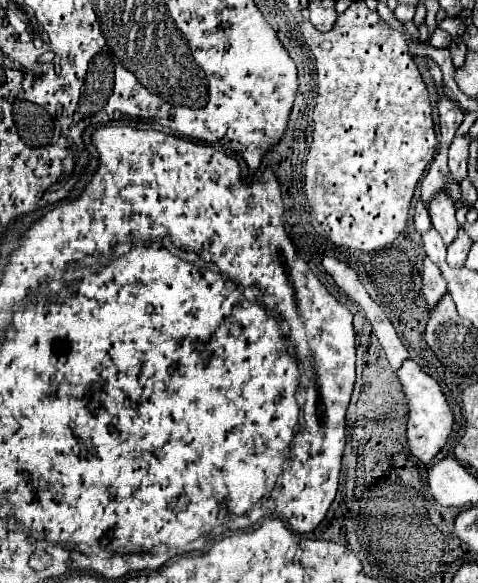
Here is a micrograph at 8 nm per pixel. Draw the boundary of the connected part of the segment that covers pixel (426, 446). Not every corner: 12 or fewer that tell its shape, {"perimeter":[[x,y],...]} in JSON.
{"perimeter":[[413,359],[397,375],[409,401],[409,449],[431,463],[455,415]]}

